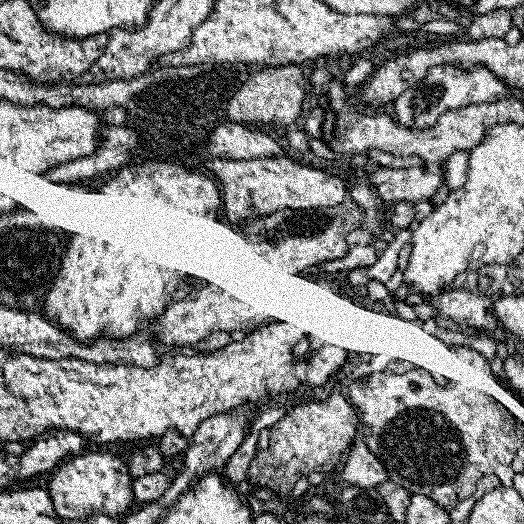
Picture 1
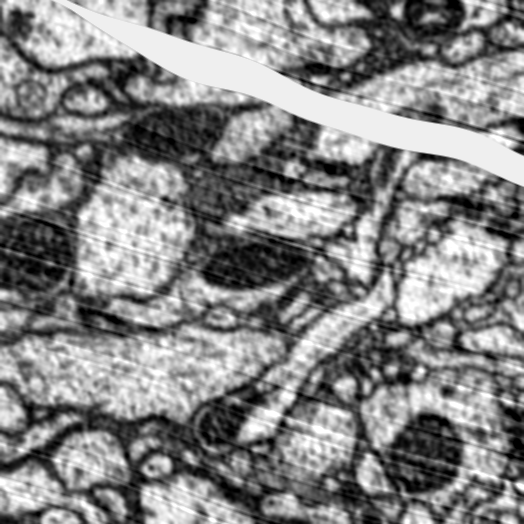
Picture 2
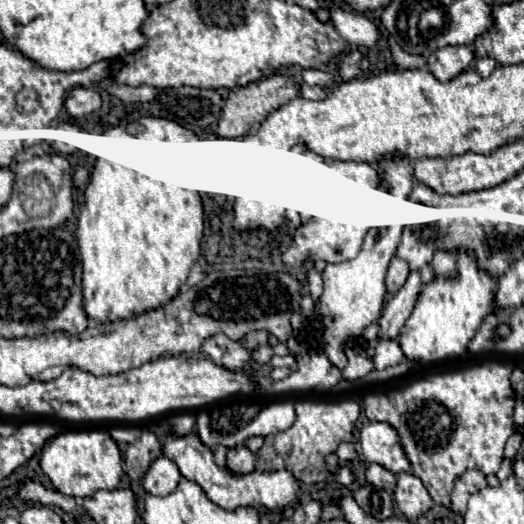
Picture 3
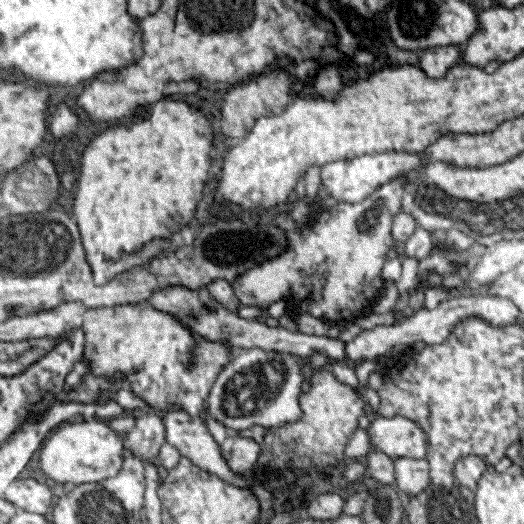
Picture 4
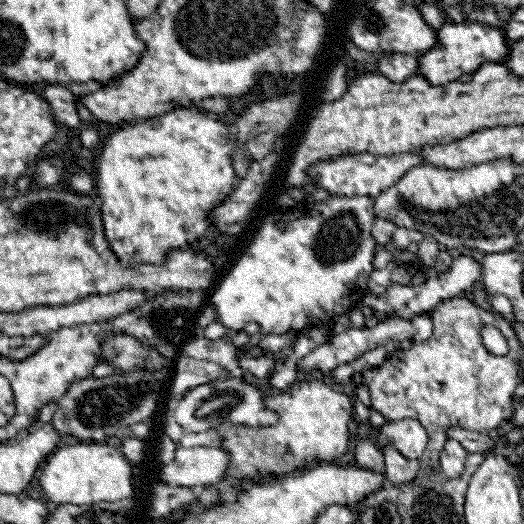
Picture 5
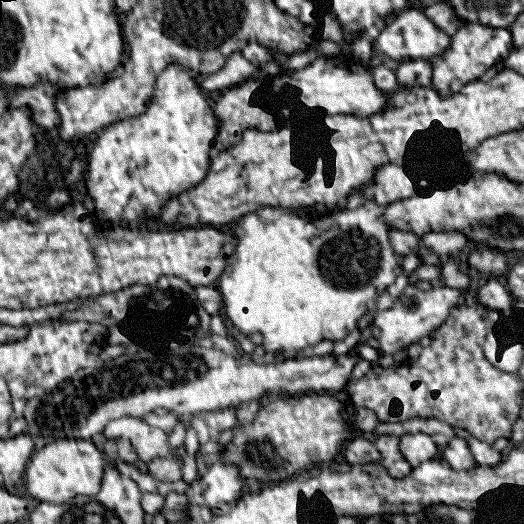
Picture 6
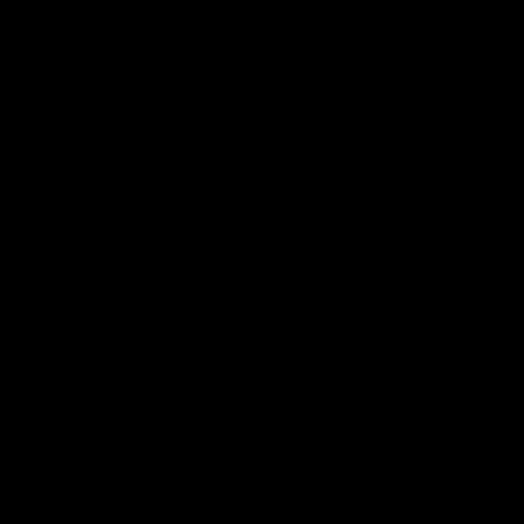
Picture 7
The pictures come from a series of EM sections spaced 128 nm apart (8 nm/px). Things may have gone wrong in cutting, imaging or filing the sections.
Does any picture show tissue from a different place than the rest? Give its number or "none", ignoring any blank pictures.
none

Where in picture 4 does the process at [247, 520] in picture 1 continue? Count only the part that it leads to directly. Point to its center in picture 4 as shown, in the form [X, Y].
[209, 513]

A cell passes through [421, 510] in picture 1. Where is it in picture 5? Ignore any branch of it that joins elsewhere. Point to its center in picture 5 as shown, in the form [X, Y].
[399, 470]

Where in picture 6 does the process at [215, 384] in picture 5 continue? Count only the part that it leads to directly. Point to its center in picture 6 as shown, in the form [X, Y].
[223, 420]

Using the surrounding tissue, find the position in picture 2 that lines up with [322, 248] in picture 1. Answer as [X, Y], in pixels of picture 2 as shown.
[312, 278]

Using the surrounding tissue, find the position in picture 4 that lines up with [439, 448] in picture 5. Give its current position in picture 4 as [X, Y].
[450, 447]

